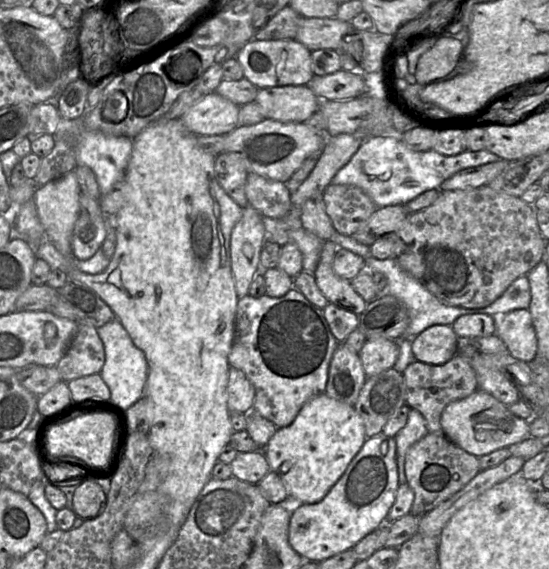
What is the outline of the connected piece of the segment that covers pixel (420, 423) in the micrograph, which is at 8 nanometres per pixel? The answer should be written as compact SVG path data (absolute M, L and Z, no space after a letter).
M411 409L405 426L396 434L396 462L399 484L407 483L405 478L405 455L408 448L428 433L426 420L420 411Z

